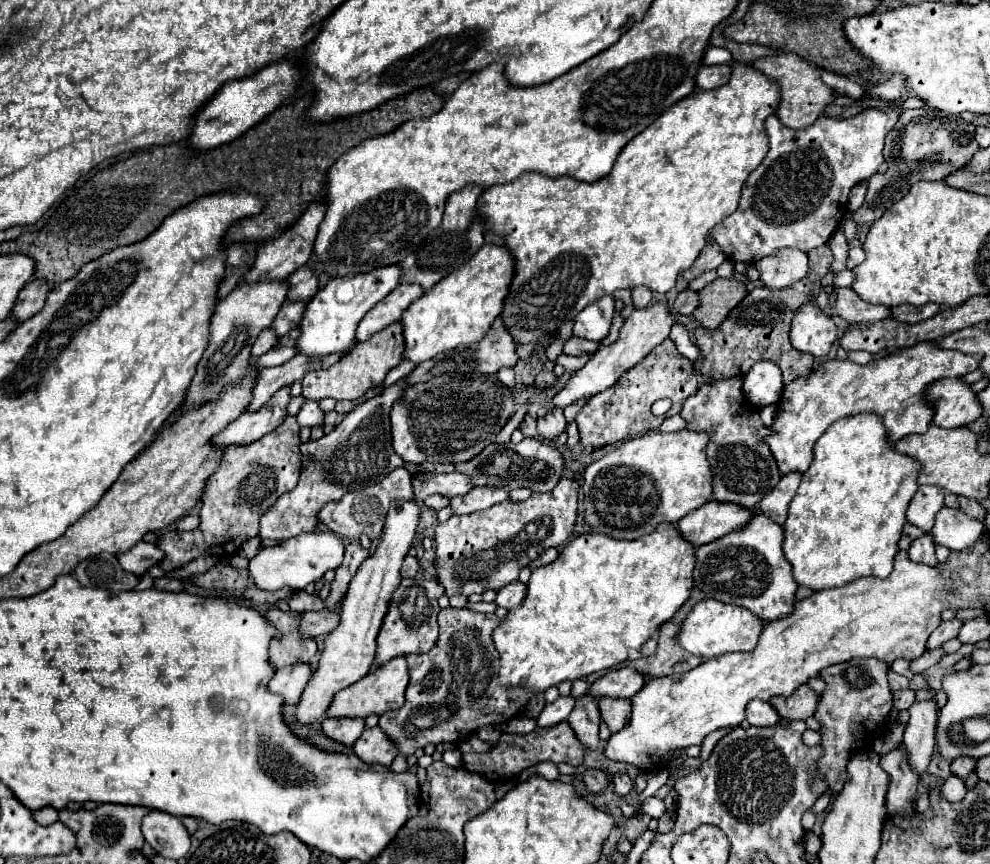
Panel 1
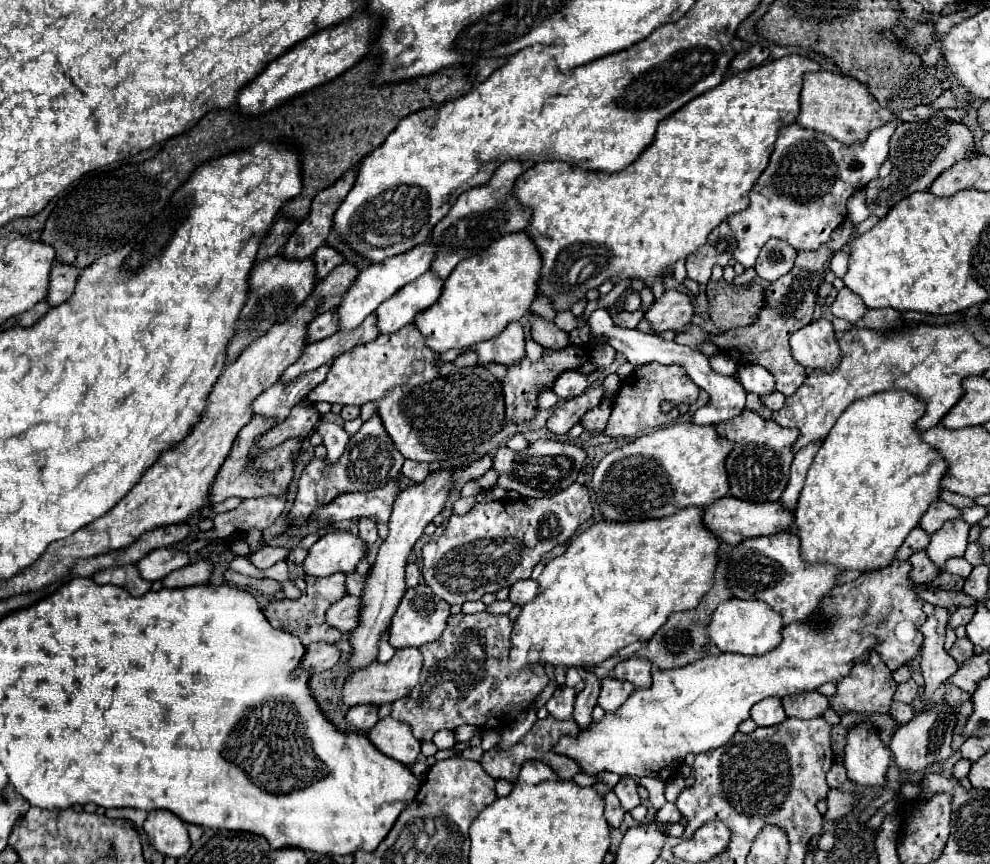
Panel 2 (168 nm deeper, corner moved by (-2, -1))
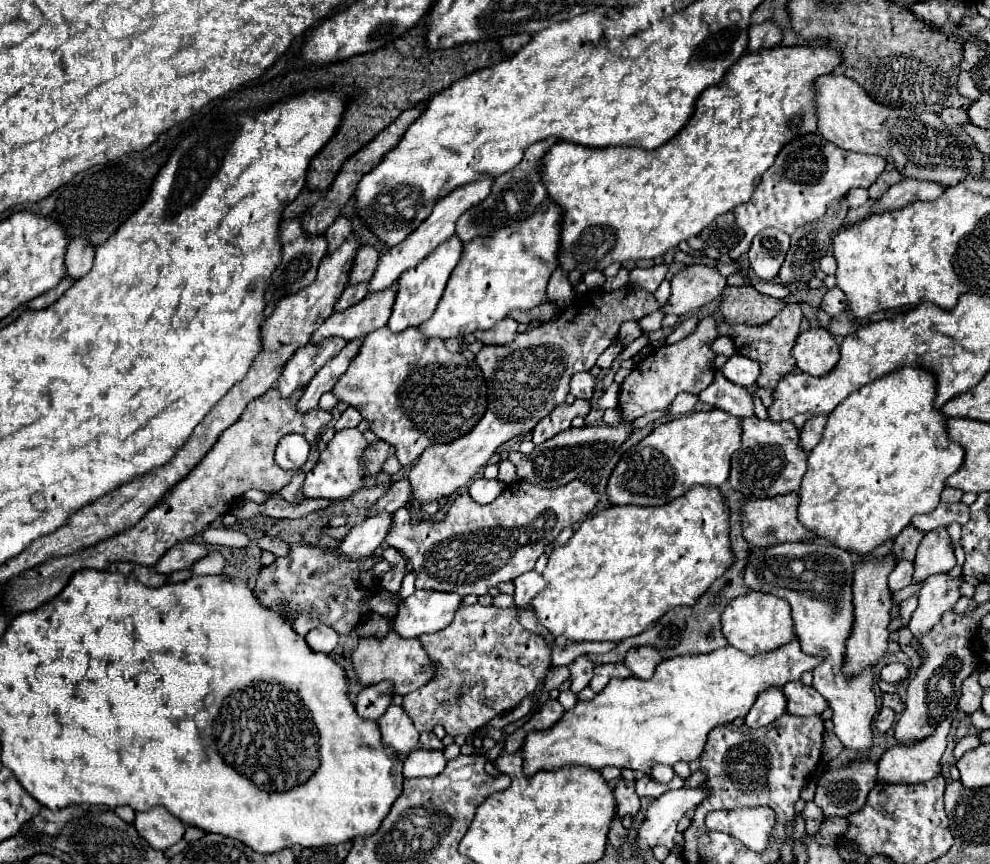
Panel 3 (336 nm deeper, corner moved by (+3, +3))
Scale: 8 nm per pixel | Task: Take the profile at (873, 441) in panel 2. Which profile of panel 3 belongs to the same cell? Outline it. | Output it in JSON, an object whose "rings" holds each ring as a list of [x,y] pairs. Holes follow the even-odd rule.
{"rings":[[[903,368],[849,394],[831,414],[821,442],[809,452],[807,472],[799,488],[799,522],[837,548],[871,554],[877,546],[893,540],[917,514],[937,508],[945,480],[963,464],[963,448],[949,442],[945,416],[933,408],[933,380],[917,368]]]}

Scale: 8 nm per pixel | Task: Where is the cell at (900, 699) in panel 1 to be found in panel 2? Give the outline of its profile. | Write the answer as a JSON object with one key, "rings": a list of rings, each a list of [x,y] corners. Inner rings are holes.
{"rings":[[[892,702],[890,706],[890,716],[898,722],[898,724],[904,724],[904,722],[910,722],[912,716],[914,716],[914,710],[910,704],[902,704],[902,702]]]}

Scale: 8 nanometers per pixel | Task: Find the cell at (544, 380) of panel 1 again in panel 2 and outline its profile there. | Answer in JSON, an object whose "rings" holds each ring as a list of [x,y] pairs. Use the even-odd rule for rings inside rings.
{"rings":[[[564,372],[554,382],[554,388],[552,390],[560,398],[574,398],[574,396],[586,392],[588,386],[590,386],[588,384],[588,378],[582,372]]]}

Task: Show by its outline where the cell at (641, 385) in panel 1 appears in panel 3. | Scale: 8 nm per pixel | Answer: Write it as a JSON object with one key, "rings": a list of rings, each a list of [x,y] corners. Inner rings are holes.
{"rings":[[[709,316],[709,318],[703,318],[697,330],[685,340],[671,346],[661,346],[653,350],[649,356],[645,356],[643,360],[639,360],[619,390],[619,410],[623,414],[623,420],[633,422],[647,412],[669,410],[677,394],[681,392],[699,394],[701,390],[705,390],[715,376],[715,368],[713,368],[715,352],[711,350],[711,342],[717,336],[719,334],[715,328],[715,320]]]}

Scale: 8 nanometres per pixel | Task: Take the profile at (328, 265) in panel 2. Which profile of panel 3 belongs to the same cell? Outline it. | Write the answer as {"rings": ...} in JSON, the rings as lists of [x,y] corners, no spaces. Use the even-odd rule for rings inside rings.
{"rings":[[[339,216],[339,218],[327,228],[327,232],[325,232],[325,240],[327,240],[327,244],[329,244],[327,252],[337,250],[337,248],[347,240],[349,234],[351,234],[351,224],[349,224],[349,220]]]}

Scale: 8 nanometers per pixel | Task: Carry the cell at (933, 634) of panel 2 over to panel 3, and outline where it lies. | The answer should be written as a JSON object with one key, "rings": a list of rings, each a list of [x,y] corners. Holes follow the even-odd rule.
{"rings":[[[947,574],[929,576],[925,586],[921,588],[919,606],[911,614],[907,628],[915,638],[929,634],[929,630],[941,620],[941,616],[953,608],[959,600],[959,578],[949,578]]]}

